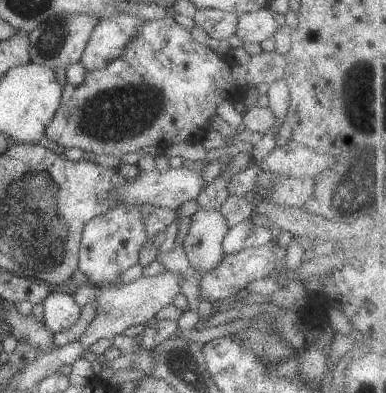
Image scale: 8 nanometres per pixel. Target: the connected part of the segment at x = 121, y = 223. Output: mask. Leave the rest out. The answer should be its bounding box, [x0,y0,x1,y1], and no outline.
[79,205,145,287]

